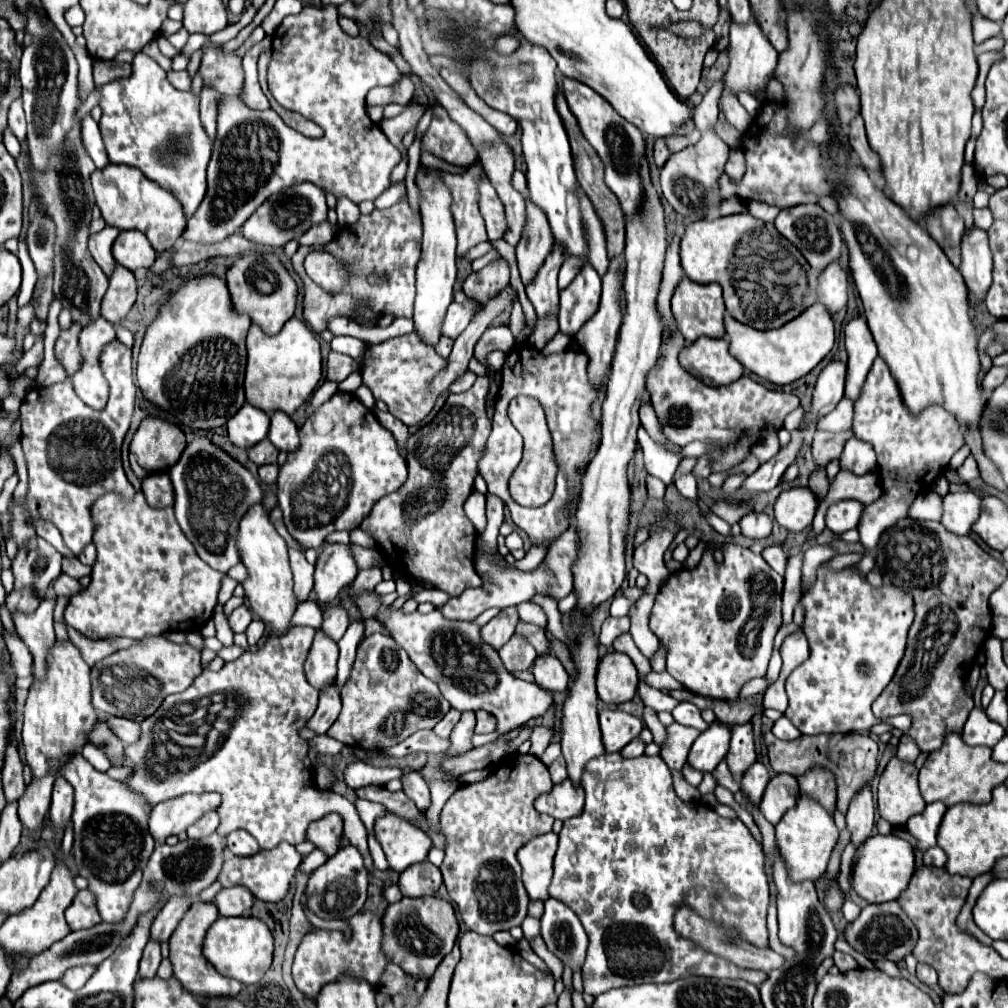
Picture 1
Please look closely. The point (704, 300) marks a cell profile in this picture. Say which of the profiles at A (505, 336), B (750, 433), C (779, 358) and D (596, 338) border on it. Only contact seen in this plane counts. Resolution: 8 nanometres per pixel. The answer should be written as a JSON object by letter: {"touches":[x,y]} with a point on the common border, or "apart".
{"A":"apart","B":{"touches":[682,336]},"C":{"touches":[723,324]},"D":"apart"}

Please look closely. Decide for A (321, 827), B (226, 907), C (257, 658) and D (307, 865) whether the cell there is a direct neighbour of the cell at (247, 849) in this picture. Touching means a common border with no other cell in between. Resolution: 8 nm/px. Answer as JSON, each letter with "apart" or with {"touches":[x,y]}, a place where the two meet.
{"A":"apart","B":"apart","C":{"touches":[249,834]},"D":"apart"}

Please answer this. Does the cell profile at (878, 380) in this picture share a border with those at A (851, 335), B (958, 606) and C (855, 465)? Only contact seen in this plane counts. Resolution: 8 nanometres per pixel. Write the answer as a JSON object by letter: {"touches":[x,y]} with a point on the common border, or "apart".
{"A":{"touches":[865,378]},"B":{"touches":[883,532]},"C":{"touches":[872,447]}}

